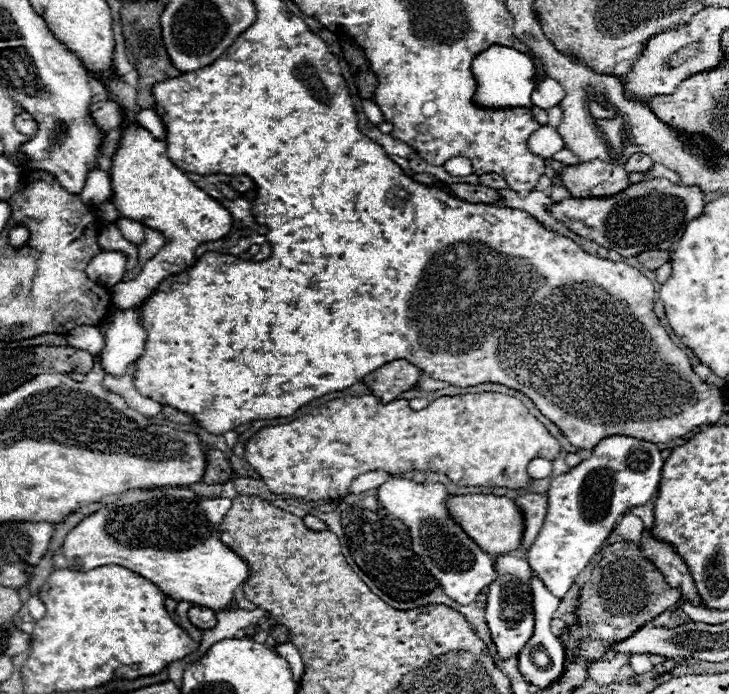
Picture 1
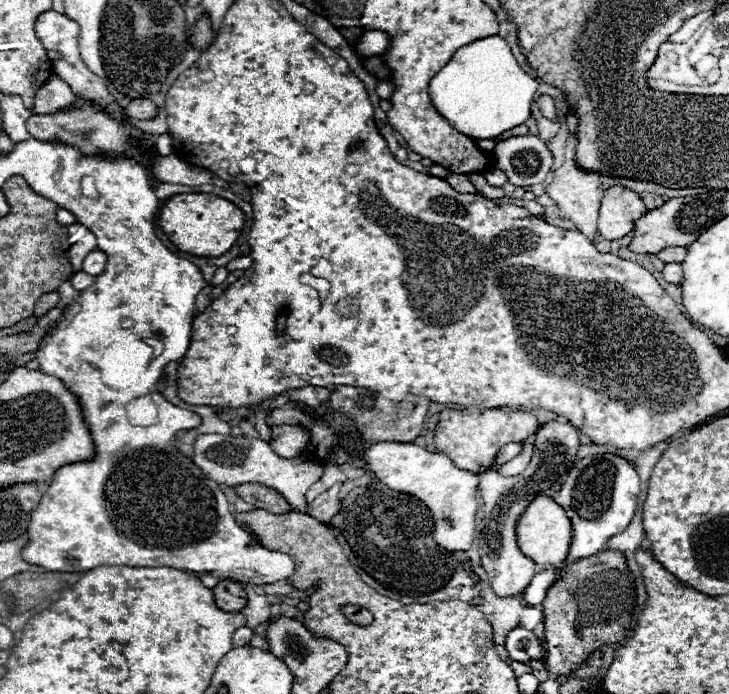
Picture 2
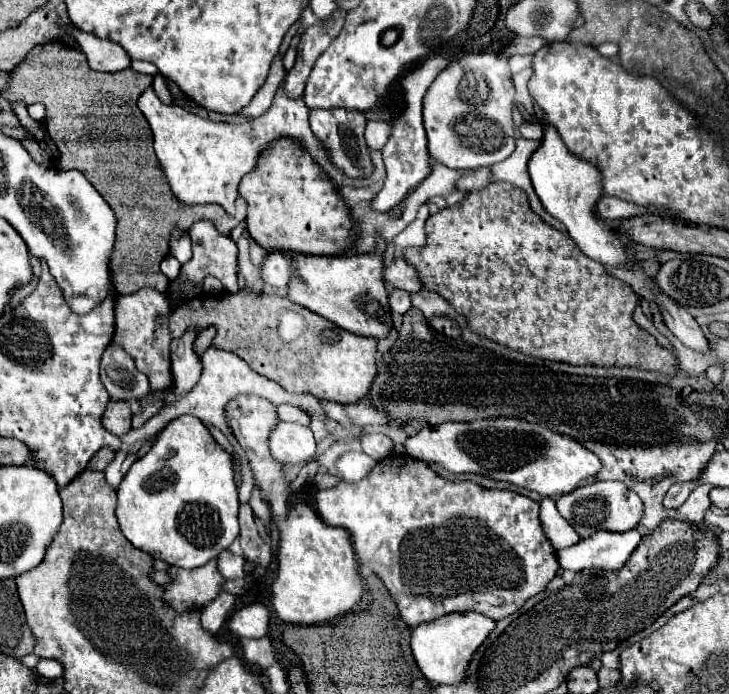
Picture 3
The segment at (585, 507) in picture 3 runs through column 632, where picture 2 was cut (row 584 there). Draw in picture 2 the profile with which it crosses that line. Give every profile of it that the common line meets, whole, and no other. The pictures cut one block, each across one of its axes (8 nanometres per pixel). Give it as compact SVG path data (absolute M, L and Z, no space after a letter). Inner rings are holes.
M546 422L538 428L534 436L534 456L528 464L528 468L518 474L504 478L494 470L486 470L480 476L480 492L482 492L482 502L484 502L484 518L478 526L478 546L480 546L480 558L486 574L490 576L490 584L498 596L512 596L512 594L522 594L526 586L530 584L534 576L534 562L524 556L518 548L516 540L516 522L520 514L528 508L528 504L550 490L554 482L564 478L568 470L572 468L572 462L576 458L580 440L578 440L578 430L570 422Z

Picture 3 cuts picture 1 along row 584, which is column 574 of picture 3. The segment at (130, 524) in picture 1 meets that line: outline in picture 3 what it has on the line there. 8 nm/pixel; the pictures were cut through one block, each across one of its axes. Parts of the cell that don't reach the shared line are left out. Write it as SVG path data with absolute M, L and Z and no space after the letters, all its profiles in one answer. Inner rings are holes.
M544 126L544 140L540 148L532 154L528 168L542 206L548 210L550 216L558 218L566 226L568 234L574 238L574 242L586 256L594 258L604 266L624 266L632 262L632 254L620 240L622 236L594 214L596 202L602 196L602 174L590 162L576 158L566 148L554 126Z

